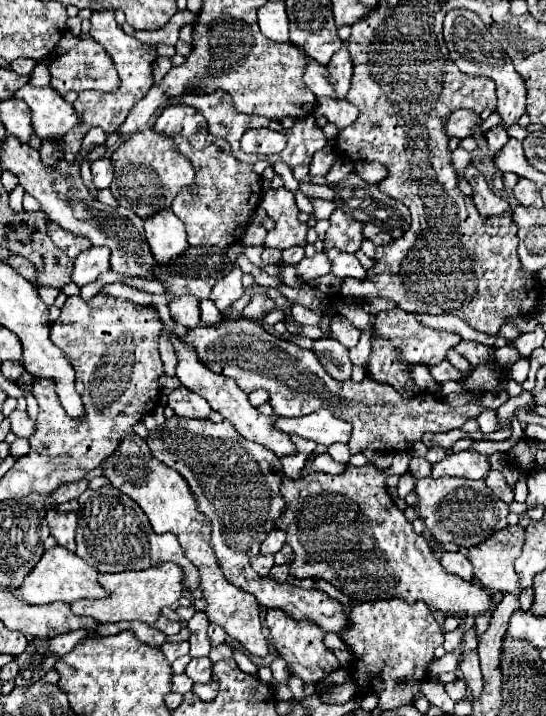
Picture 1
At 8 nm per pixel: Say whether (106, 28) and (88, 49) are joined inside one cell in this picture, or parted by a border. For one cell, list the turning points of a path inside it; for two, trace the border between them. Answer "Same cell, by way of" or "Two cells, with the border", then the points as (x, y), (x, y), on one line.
Two cells, with the border (118, 76), (111, 56), (107, 54), (107, 51), (99, 42), (95, 42), (90, 37)

